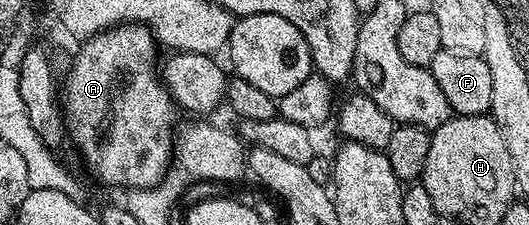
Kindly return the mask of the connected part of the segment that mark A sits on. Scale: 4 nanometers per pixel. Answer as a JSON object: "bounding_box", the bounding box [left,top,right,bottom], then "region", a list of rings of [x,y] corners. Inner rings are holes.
{"bounding_box":[62,22,178,188],"region":[[[126,22],[95,34],[81,46],[84,47],[75,51],[72,67],[62,78],[62,113],[67,137],[84,157],[85,168],[98,181],[108,186],[127,188],[158,185],[174,162],[174,131],[178,126],[178,110],[171,92],[162,85],[158,73],[156,37],[147,26],[139,22]]]}

